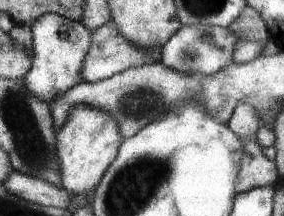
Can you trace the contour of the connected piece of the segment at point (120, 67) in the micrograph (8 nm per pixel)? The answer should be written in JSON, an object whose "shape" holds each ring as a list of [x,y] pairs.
{"shape":[[[112,21],[92,32],[91,49],[83,64],[85,83],[95,83],[123,73],[133,67],[149,65],[163,60],[163,48],[147,51],[137,50],[121,36],[119,27]]]}

